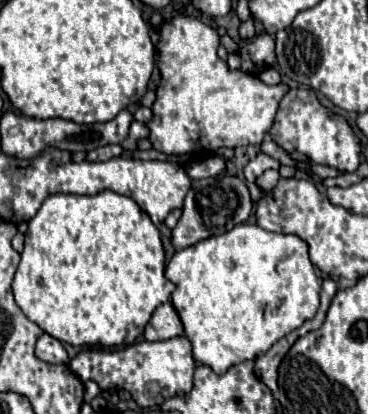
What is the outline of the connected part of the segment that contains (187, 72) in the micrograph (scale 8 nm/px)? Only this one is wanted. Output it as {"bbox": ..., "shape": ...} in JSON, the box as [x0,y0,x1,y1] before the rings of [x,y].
{"bbox":[147,16,289,158],"shape":[[[175,16],[171,22],[165,22],[159,36],[159,44],[157,44],[159,48],[157,64],[161,70],[161,84],[157,88],[157,100],[151,106],[153,120],[147,122],[151,130],[149,140],[155,150],[161,150],[165,154],[187,152],[197,158],[197,148],[203,148],[209,154],[215,154],[219,148],[259,144],[269,132],[275,112],[279,108],[279,102],[289,92],[289,86],[283,82],[269,86],[257,76],[245,74],[241,70],[231,72],[227,64],[217,56],[217,46],[219,46],[219,34],[197,18]]]}

